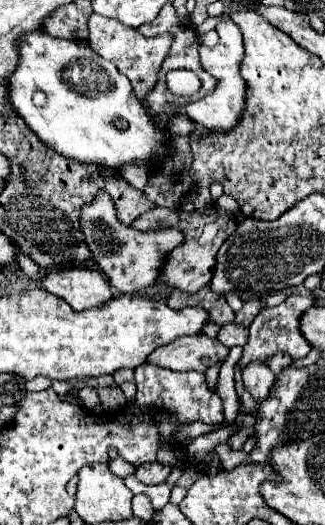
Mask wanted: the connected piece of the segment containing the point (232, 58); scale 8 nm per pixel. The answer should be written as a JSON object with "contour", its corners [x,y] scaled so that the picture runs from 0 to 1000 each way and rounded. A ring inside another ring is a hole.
{"contour":[[[683,42],[677,50],[665,50],[665,57],[677,65],[677,84],[665,91],[622,88],[615,91],[615,114],[622,114],[622,126],[671,152],[671,164],[634,187],[622,187],[609,194],[585,194],[572,202],[572,217],[585,221],[591,232],[609,232],[652,251],[695,255],[695,251],[726,244],[726,236],[745,225],[751,198],[757,198],[757,156],[738,141],[738,122],[751,110],[751,76],[745,76],[738,53],[720,42]]]}

